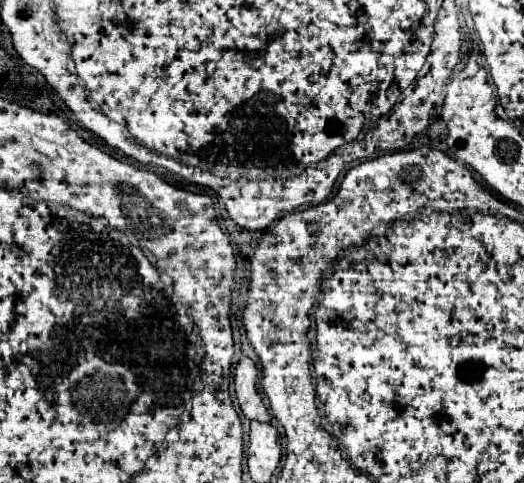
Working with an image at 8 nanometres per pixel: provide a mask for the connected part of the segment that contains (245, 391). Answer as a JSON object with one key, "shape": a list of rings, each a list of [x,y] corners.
{"shape":[[[248,357],[240,359],[240,363],[236,365],[236,373],[234,373],[234,389],[236,389],[240,409],[248,419],[266,423],[270,421],[270,413],[266,405],[262,403],[256,383],[258,383],[258,369],[254,361]]]}

